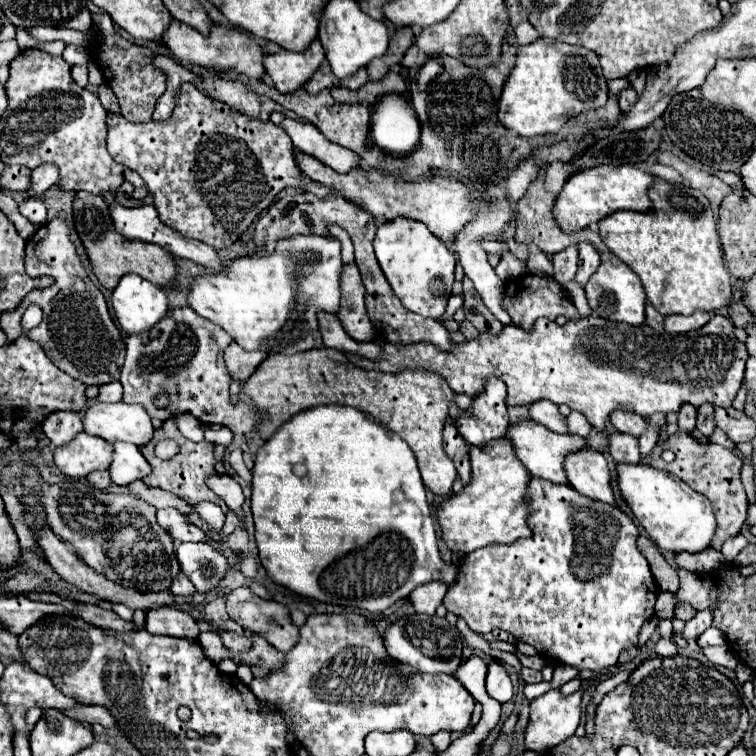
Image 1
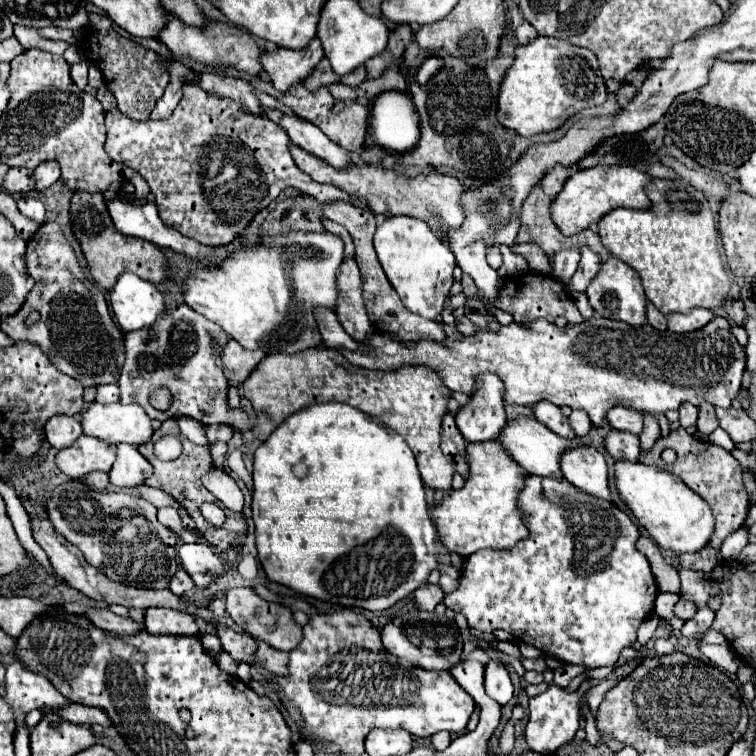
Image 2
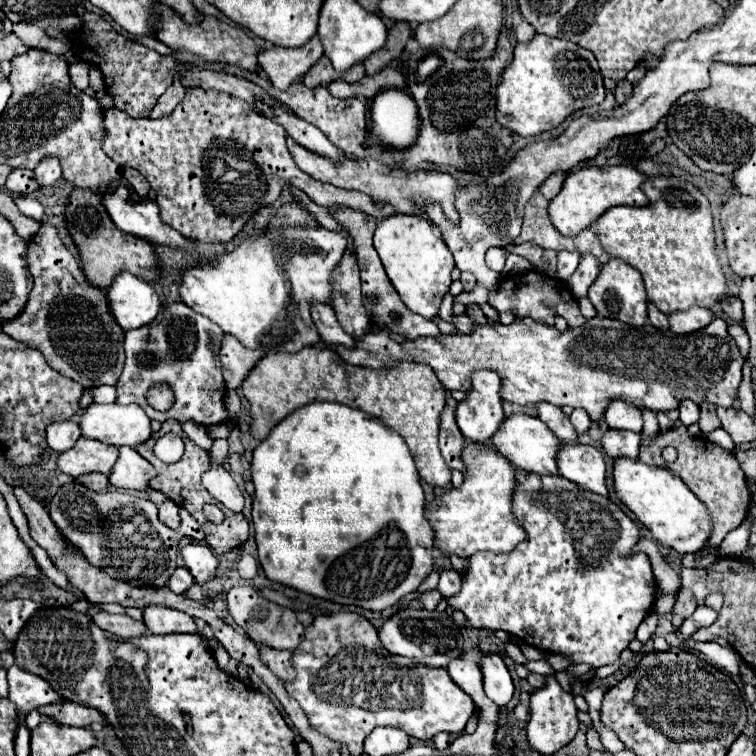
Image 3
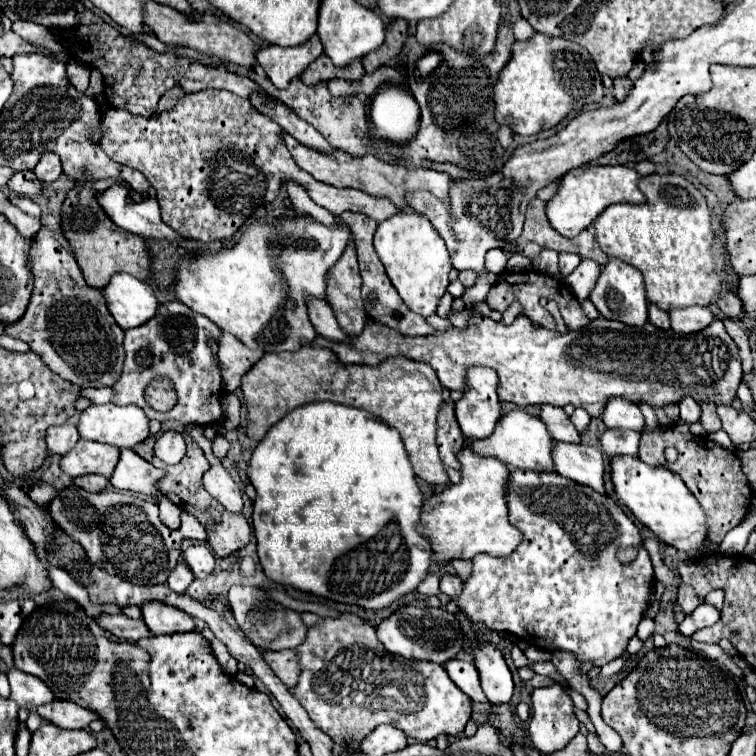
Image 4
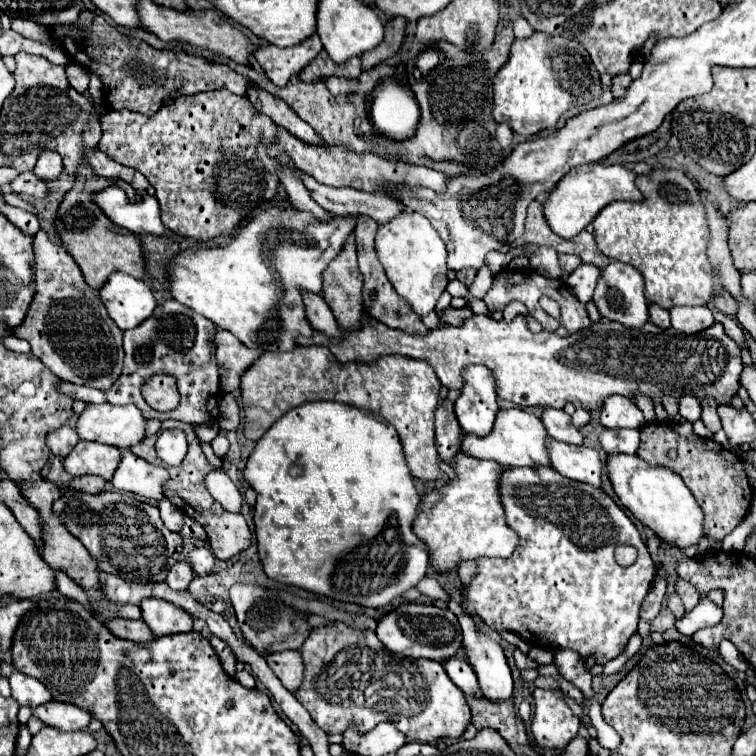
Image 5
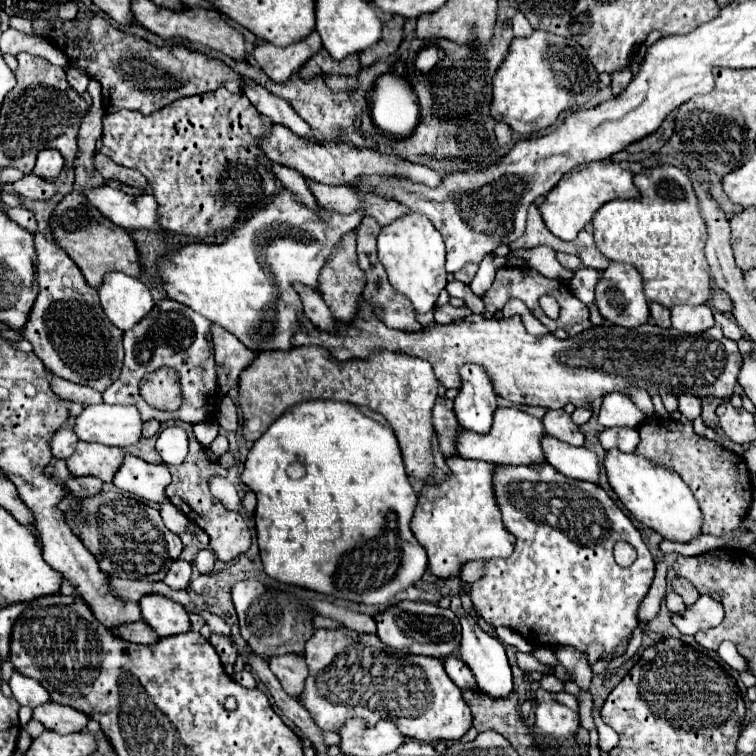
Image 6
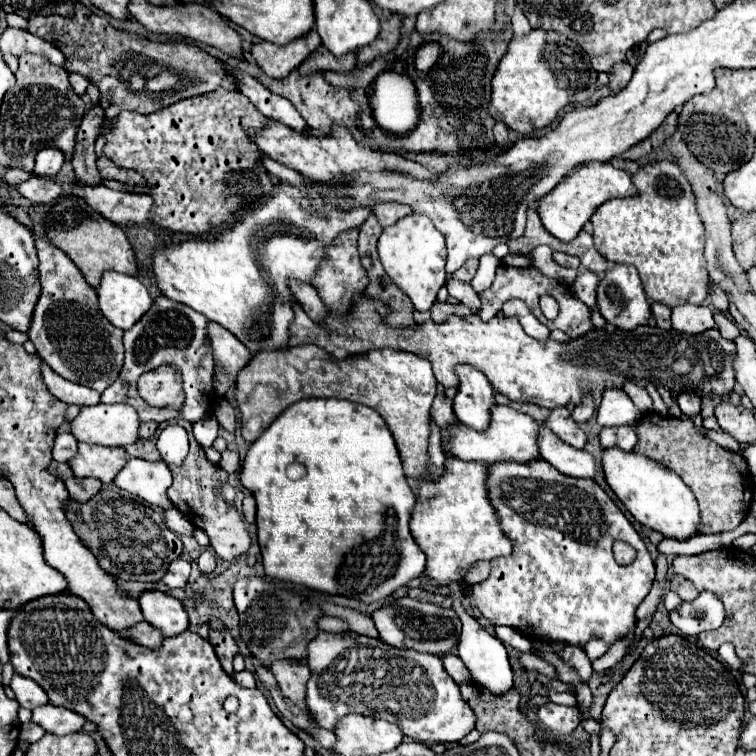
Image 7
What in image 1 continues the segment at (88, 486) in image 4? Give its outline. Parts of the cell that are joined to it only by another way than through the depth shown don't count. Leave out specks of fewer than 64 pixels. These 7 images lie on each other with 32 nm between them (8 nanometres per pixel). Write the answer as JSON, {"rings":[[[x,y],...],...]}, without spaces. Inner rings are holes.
{"rings":[[[102,470],[102,472],[92,472],[92,474],[88,474],[86,478],[88,478],[90,486],[92,486],[92,488],[98,488],[98,490],[106,490],[106,488],[112,484],[112,482],[110,482],[110,474],[108,474],[106,470]]]}

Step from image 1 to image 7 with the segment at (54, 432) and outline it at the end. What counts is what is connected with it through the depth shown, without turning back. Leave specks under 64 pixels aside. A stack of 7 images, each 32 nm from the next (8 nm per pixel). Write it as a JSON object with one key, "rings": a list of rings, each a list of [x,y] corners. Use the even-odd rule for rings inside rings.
{"rings":[[[64,432],[64,434],[58,434],[56,436],[56,442],[54,442],[54,460],[56,462],[70,462],[74,456],[76,456],[76,438],[70,434],[70,432]]]}

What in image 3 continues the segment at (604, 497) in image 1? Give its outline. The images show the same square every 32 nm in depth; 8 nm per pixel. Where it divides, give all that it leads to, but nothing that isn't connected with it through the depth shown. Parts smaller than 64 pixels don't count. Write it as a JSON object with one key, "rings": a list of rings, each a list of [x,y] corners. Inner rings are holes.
{"rings":[[[560,444],[556,452],[556,466],[560,476],[600,496],[608,496],[604,456],[594,446]]]}

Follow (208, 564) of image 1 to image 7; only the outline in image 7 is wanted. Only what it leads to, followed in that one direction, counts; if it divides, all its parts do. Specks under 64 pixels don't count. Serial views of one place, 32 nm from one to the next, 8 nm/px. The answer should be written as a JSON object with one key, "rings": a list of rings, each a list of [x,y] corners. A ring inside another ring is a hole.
{"rings":[[[207,549],[200,554],[200,558],[198,558],[198,568],[200,568],[200,572],[204,572],[204,574],[214,572],[216,568],[216,555],[212,550]]]}

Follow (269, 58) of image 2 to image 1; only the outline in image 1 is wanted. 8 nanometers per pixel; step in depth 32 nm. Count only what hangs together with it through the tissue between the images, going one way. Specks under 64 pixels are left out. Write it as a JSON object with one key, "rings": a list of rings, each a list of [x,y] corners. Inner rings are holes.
{"rings":[[[314,40],[304,52],[280,50],[276,54],[266,54],[264,68],[266,74],[274,80],[276,90],[286,94],[304,86],[322,60],[324,60],[324,48],[320,40]]]}

